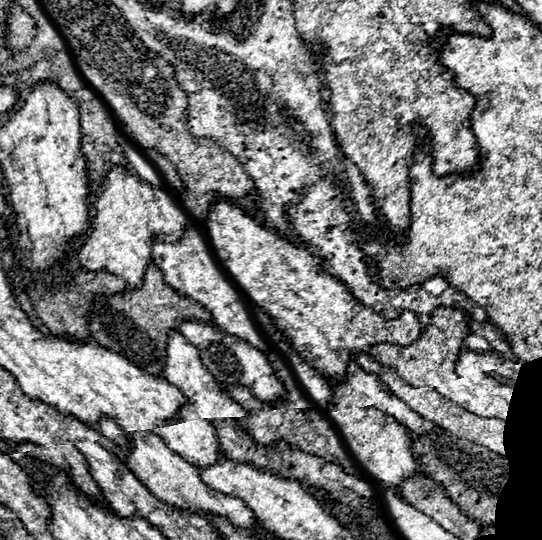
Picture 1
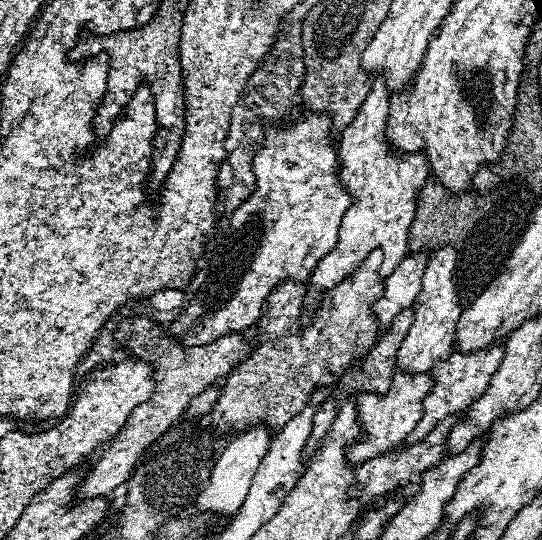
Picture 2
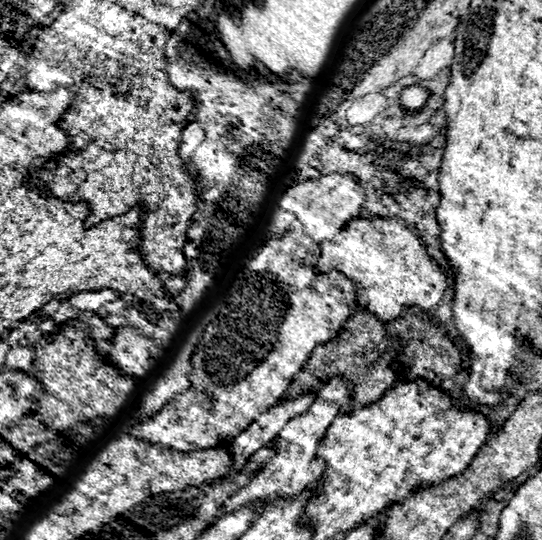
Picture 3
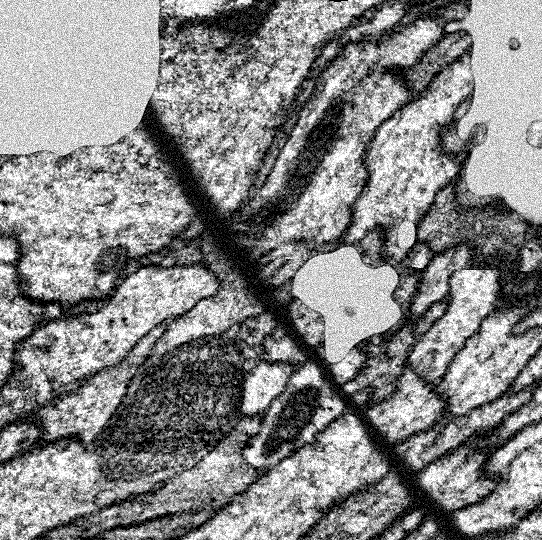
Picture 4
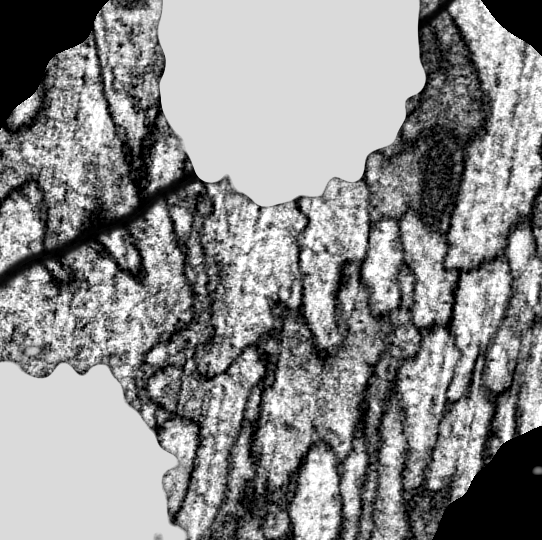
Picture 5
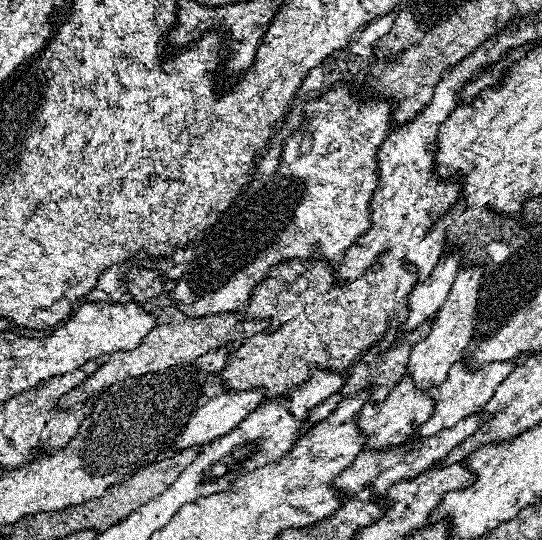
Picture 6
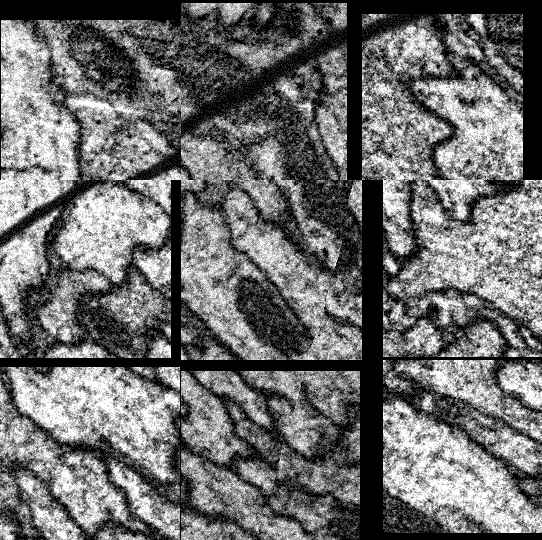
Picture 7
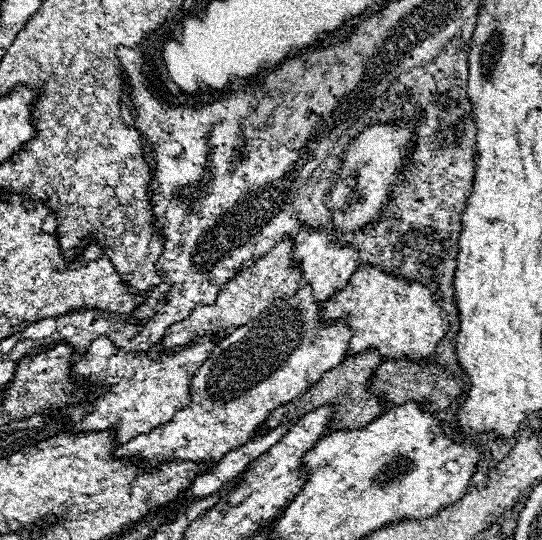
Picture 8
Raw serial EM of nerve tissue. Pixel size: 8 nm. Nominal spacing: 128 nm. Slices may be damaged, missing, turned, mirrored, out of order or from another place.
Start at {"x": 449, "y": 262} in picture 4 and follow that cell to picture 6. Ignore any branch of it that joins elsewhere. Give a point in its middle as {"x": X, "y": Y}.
{"x": 428, "y": 363}

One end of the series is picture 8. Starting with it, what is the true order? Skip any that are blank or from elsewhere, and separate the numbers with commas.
8, 3, 7, 1, 5, 2, 6, 4

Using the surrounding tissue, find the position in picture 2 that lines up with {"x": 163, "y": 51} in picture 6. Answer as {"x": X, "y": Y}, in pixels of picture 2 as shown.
{"x": 114, "y": 95}

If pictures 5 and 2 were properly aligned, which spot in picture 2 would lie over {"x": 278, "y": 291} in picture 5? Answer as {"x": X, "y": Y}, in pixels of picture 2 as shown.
{"x": 272, "y": 306}

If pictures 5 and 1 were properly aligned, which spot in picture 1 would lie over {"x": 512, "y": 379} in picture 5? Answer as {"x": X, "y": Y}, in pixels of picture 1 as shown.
{"x": 159, "y": 519}

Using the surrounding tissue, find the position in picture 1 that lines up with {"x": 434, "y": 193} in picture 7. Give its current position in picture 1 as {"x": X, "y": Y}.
{"x": 441, "y": 187}

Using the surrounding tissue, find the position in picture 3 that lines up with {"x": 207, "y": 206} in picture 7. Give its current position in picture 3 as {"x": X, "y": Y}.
{"x": 296, "y": 209}

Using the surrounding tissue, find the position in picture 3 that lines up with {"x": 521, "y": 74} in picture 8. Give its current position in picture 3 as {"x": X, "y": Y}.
{"x": 503, "y": 51}

